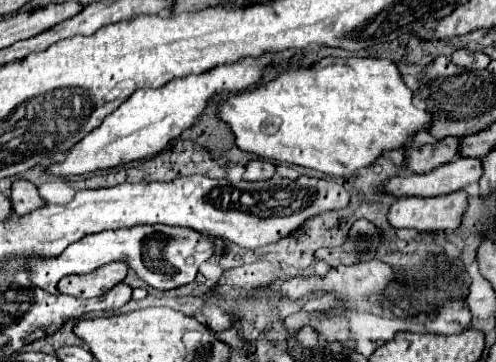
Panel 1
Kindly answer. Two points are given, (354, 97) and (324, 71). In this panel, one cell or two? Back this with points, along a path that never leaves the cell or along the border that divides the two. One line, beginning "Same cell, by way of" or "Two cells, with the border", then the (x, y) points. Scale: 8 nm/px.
Same cell, by way of (339, 84)

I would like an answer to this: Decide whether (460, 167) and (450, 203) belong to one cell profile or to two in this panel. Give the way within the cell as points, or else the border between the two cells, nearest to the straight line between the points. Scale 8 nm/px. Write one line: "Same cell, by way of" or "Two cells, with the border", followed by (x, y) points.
Two cells, with the border (397, 197), (440, 196), (443, 194), (450, 194), (451, 192), (458, 192), (462, 189), (467, 189)

